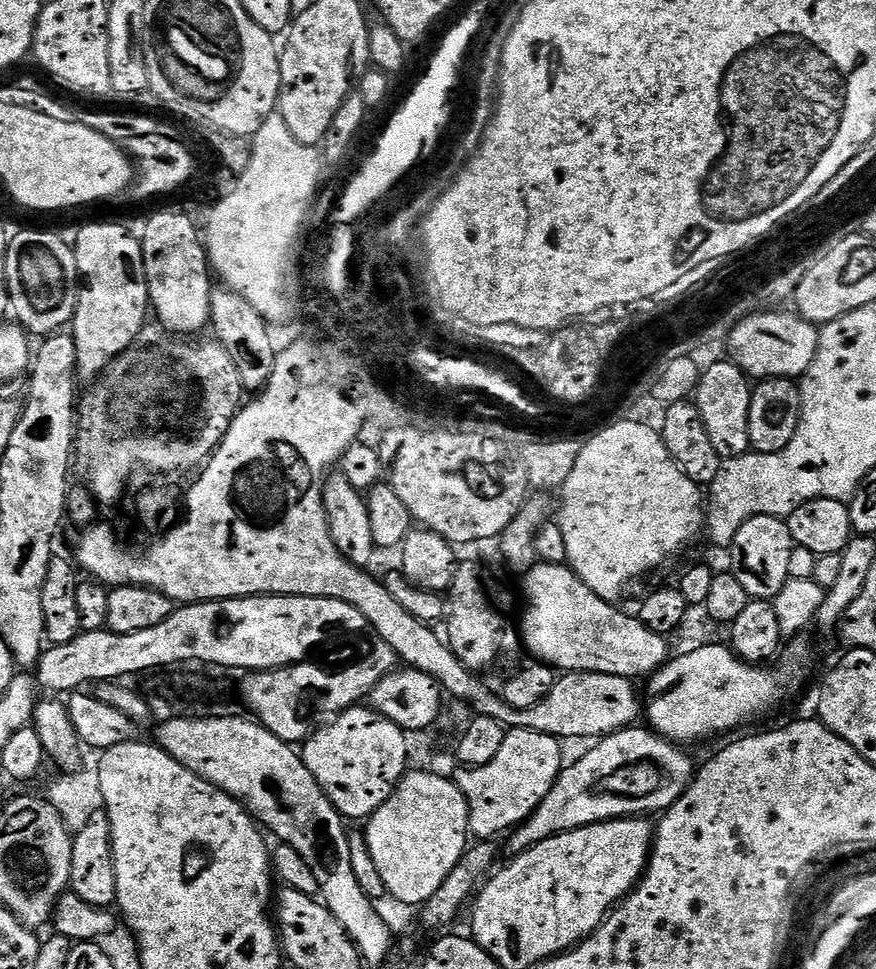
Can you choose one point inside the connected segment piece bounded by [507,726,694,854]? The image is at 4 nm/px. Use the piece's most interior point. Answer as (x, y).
(632, 772)

